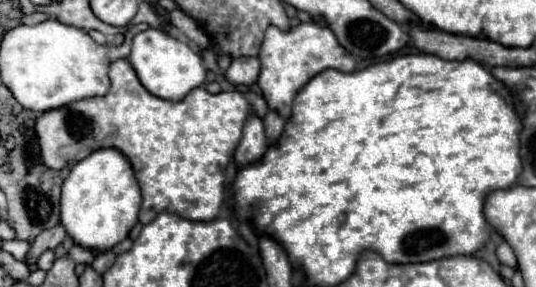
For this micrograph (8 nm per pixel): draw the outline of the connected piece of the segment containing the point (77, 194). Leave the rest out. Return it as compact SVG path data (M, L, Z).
M98 148L72 166L62 184L60 218L68 236L94 252L104 252L122 242L138 222L142 204L140 186L130 160L118 148Z

